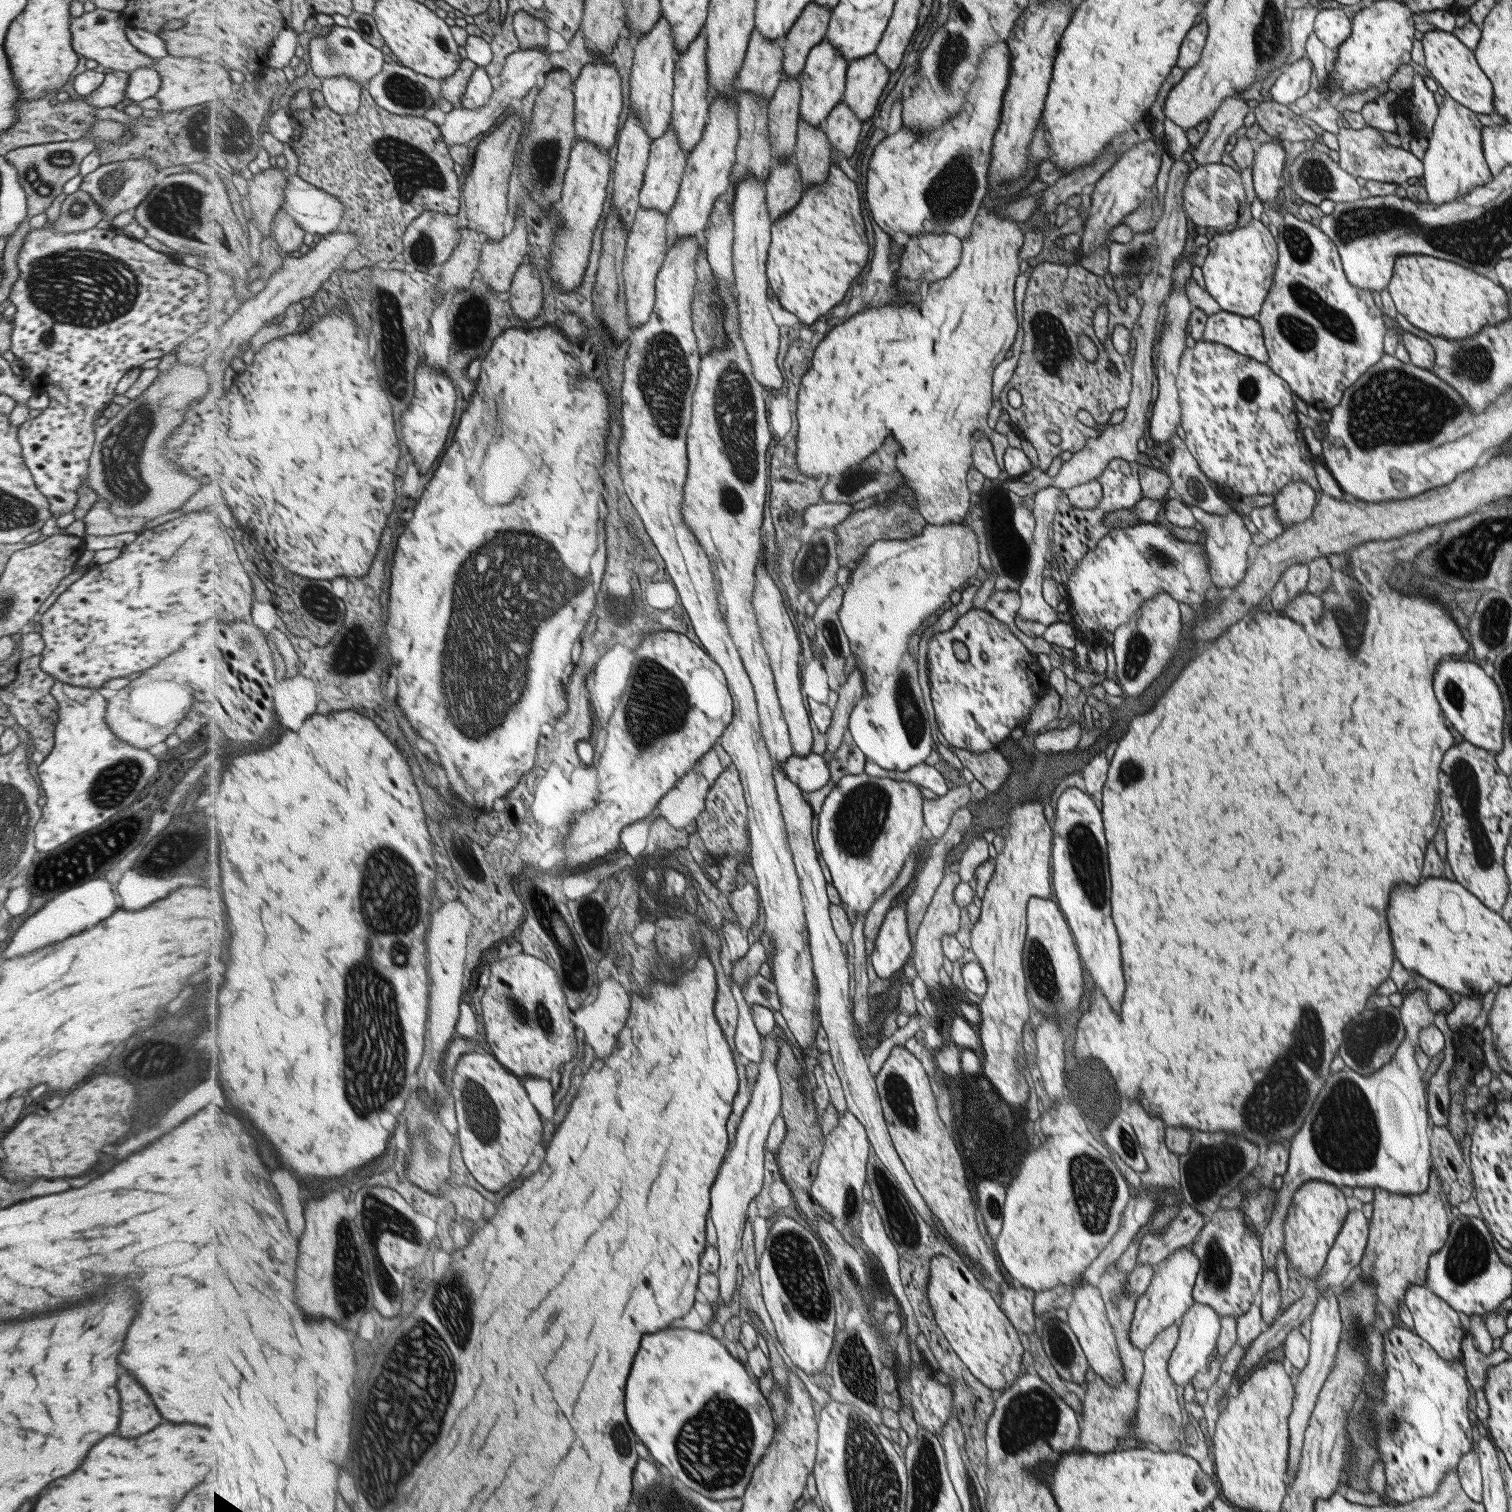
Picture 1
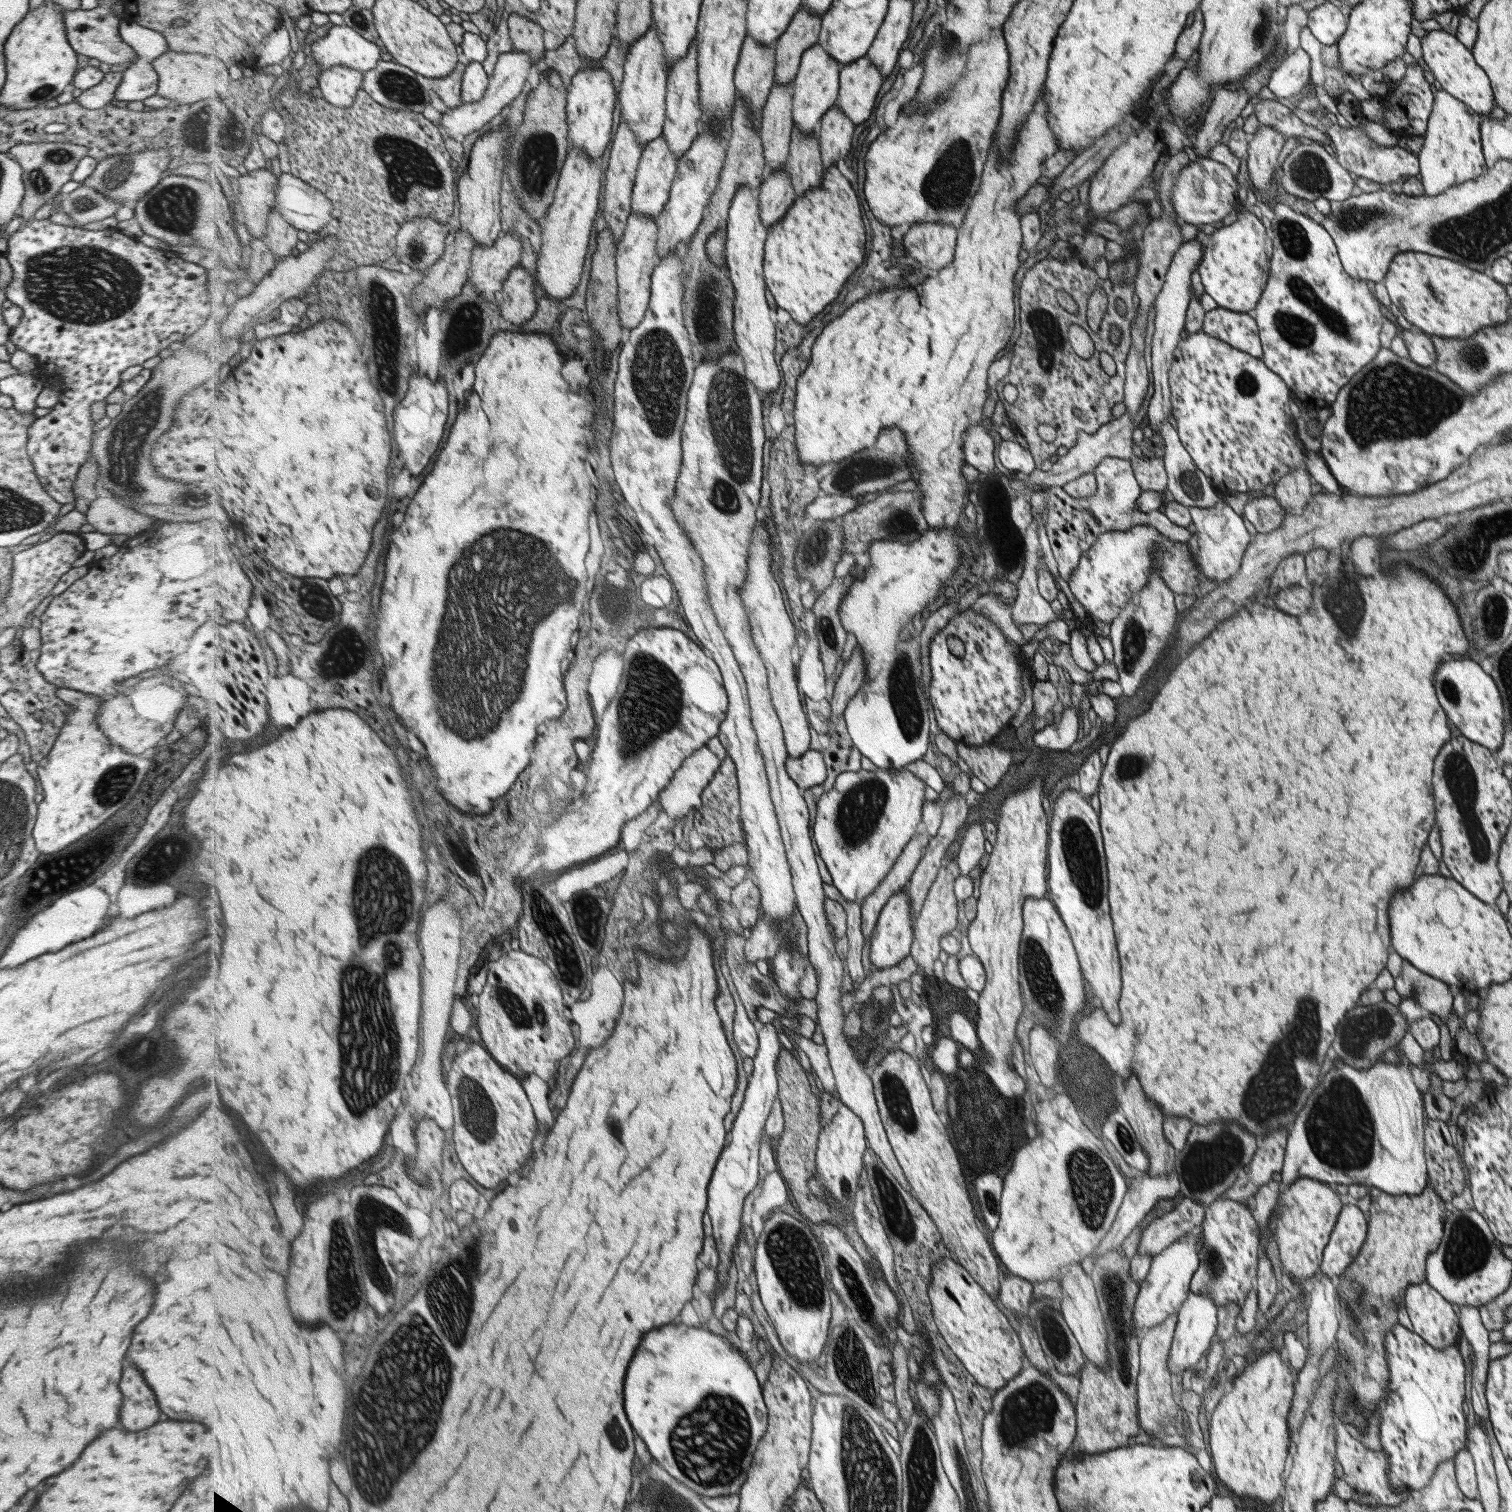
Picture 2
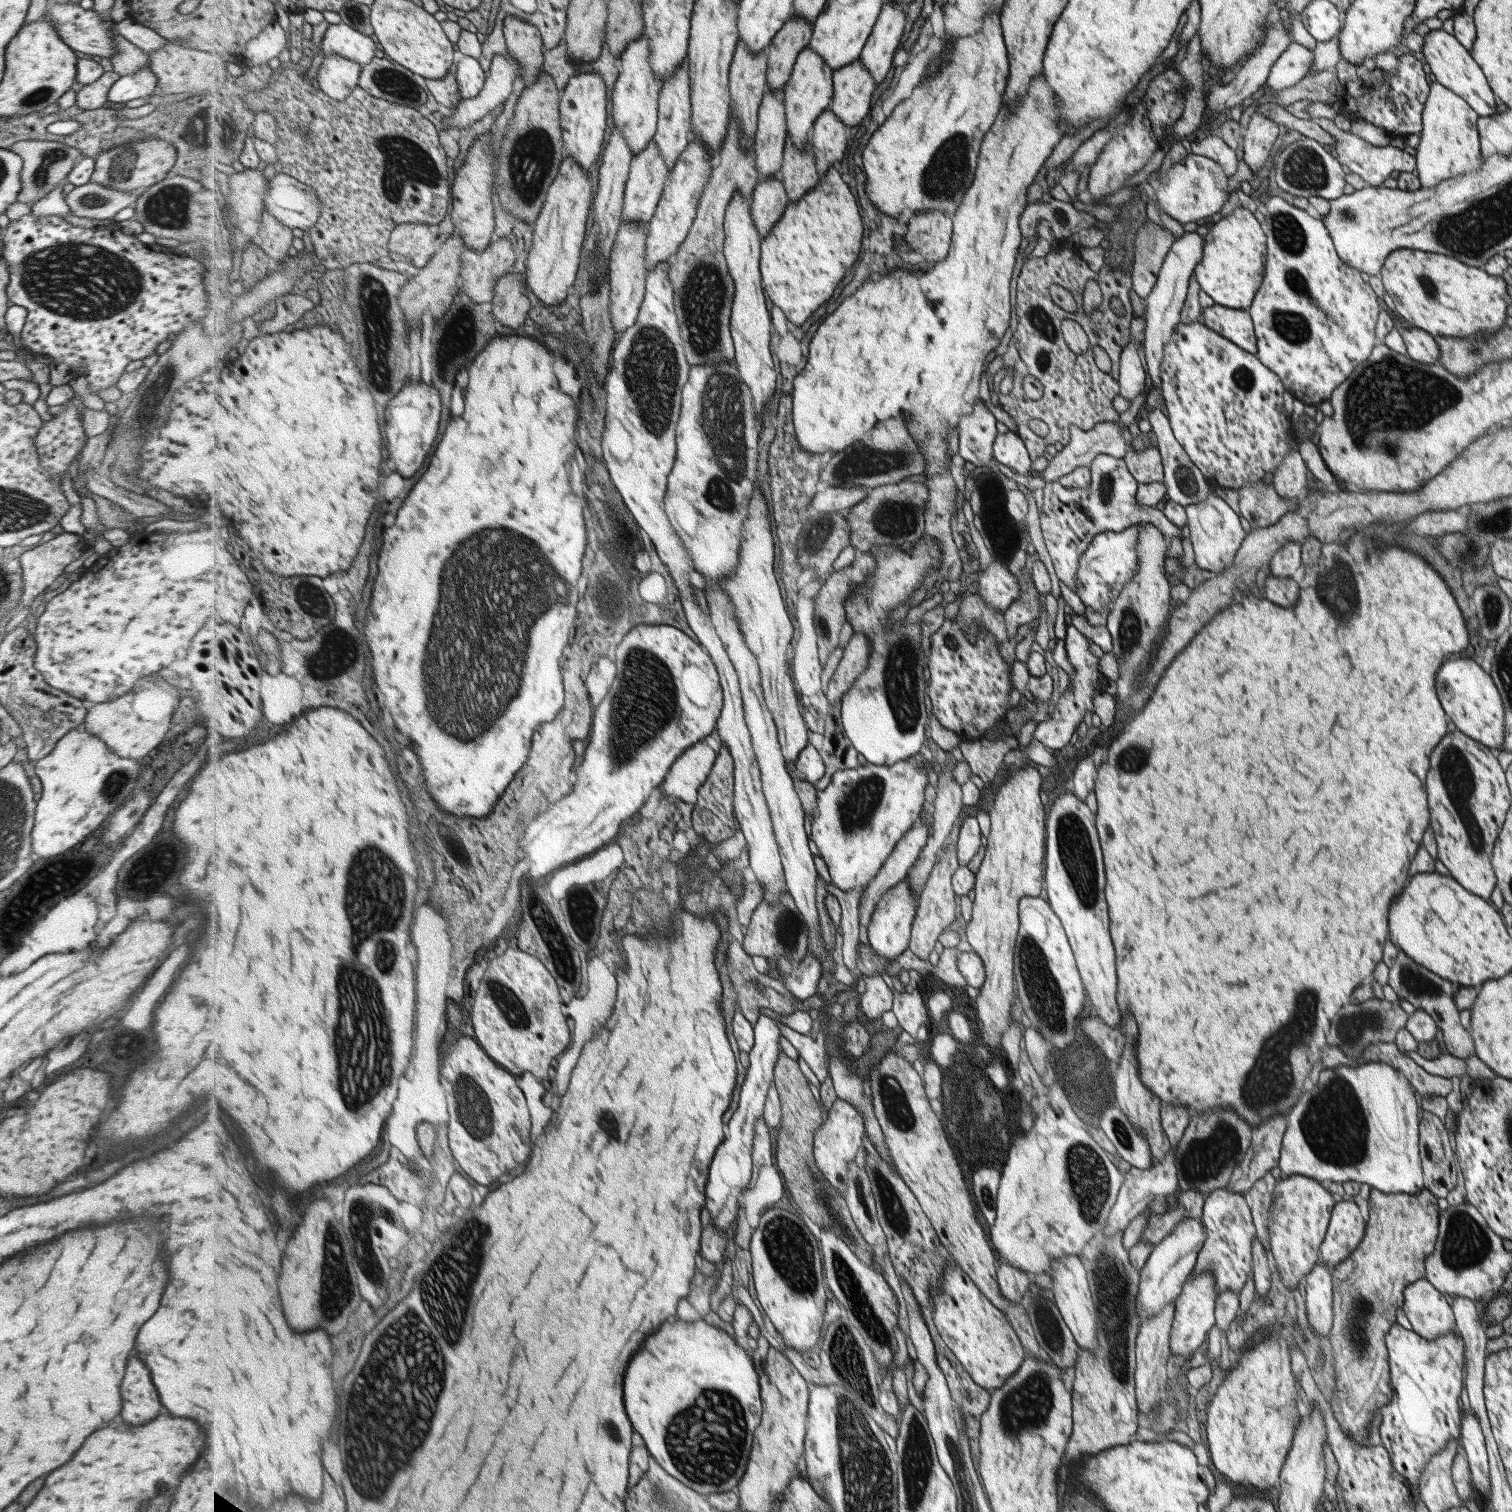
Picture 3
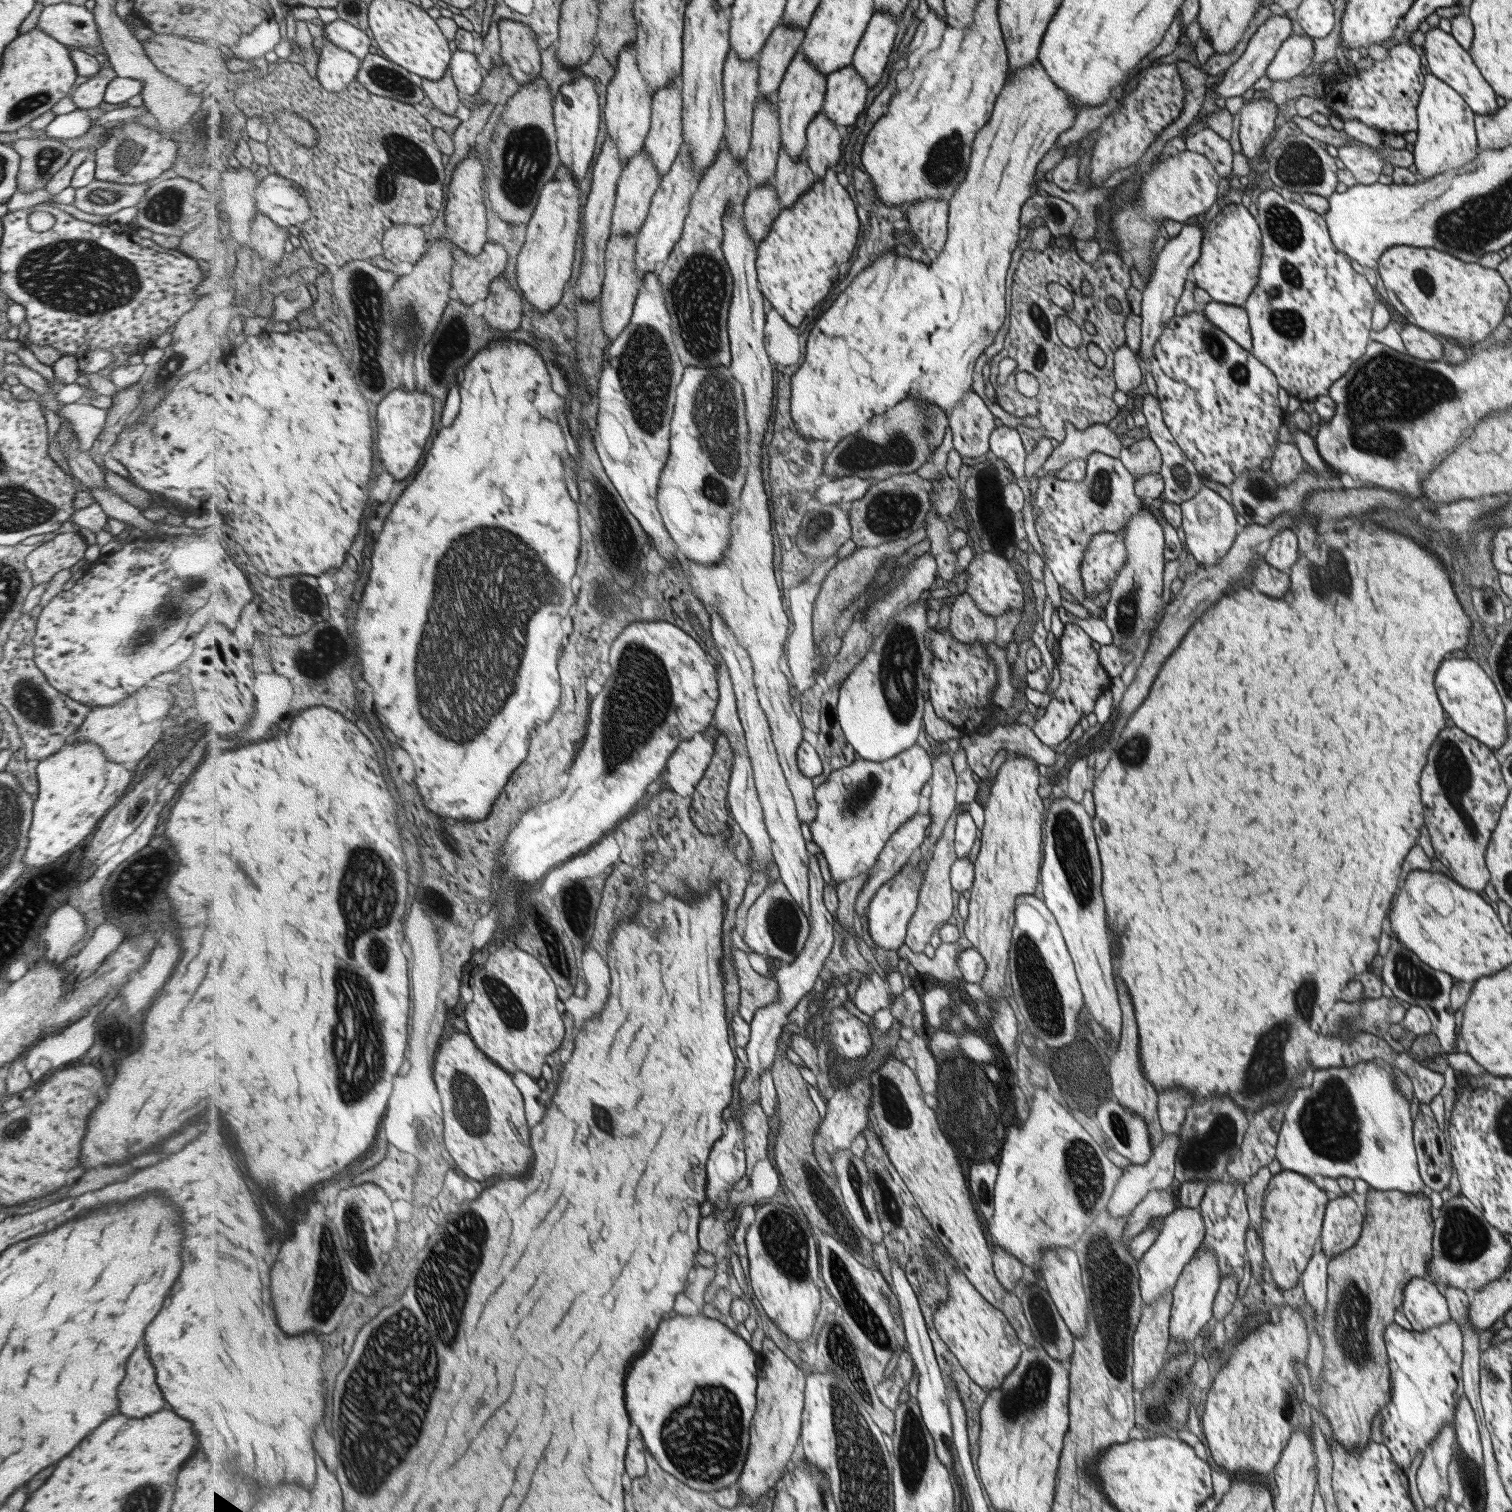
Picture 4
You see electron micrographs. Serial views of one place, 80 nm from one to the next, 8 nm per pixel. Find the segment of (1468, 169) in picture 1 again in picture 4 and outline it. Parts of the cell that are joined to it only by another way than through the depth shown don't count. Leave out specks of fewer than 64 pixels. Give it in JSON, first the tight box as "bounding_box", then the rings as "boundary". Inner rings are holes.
{"bounding_box":[1409,72,1478,178],"boundary":[[[1426,72],[1424,89],[1416,106],[1416,141],[1409,147],[1421,178],[1435,177],[1446,170],[1461,168],[1476,157],[1478,150],[1473,132],[1473,113],[1462,95],[1457,94],[1448,83],[1441,82],[1436,75]]]}

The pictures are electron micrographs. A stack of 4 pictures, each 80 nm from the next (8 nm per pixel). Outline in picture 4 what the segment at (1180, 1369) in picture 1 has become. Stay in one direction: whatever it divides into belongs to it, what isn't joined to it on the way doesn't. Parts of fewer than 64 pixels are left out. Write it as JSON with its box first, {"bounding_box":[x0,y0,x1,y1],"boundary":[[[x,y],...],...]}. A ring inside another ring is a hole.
{"bounding_box":[1168,1249,1220,1344],"boundary":[[[1197,1249],[1191,1260],[1183,1267],[1177,1276],[1175,1287],[1171,1289],[1172,1303],[1168,1320],[1168,1336],[1175,1342],[1189,1342],[1192,1344],[1199,1330],[1207,1325],[1212,1316],[1212,1304],[1217,1293],[1220,1272],[1216,1258],[1210,1250]]]}

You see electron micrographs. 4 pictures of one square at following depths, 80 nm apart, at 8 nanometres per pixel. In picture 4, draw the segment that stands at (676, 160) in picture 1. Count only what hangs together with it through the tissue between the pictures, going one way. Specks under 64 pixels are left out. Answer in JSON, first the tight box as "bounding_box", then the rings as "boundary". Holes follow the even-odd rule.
{"bounding_box":[611,151,663,236],"boundary":[[[641,151],[627,161],[617,186],[617,201],[615,201],[613,227],[611,227],[612,236],[638,234],[649,217],[653,198],[656,197],[656,192],[662,183],[663,174],[658,170],[656,162],[647,151]]]}

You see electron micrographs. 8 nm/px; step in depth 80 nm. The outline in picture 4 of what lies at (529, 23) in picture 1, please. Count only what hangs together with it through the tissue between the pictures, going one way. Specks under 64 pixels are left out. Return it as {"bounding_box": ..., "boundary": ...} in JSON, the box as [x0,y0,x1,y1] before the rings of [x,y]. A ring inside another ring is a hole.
{"bounding_box":[499,19,541,85],"boundary":[[[502,19],[499,26],[501,60],[510,67],[511,75],[520,85],[533,82],[541,74],[538,34],[528,24],[515,19]]]}

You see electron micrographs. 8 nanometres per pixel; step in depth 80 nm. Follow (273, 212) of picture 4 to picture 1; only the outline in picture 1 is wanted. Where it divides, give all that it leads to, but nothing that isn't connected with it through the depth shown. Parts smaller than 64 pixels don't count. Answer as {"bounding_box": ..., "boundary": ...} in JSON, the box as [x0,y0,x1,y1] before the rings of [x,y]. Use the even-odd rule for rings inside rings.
{"bounding_box":[283,174,345,235],"boundary":[[[298,174],[290,176],[283,209],[312,235],[337,233],[345,215],[345,206],[339,198],[317,188]]]}

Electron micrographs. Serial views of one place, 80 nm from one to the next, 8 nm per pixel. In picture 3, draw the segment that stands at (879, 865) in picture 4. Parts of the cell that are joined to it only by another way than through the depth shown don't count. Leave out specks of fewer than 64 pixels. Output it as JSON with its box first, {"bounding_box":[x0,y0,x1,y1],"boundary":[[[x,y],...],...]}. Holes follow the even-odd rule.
{"bounding_box":[860,822,928,928],"boundary":[[[923,822],[905,832],[873,877],[873,882],[863,890],[860,902],[860,924],[863,928],[869,928],[873,909],[883,894],[906,878],[907,871],[925,846],[928,833]]]}

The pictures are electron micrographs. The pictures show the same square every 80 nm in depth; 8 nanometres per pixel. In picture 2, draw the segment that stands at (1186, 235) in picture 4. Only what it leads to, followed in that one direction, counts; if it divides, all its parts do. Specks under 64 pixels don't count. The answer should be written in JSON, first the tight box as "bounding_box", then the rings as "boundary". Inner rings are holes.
{"bounding_box":[1147,239,1201,433],"boundary":[[[1195,239],[1182,241],[1179,249],[1171,256],[1171,263],[1164,274],[1164,281],[1159,294],[1153,301],[1152,308],[1155,311],[1153,317],[1153,335],[1151,336],[1151,376],[1153,377],[1153,395],[1147,405],[1147,422],[1153,433],[1159,433],[1158,428],[1162,422],[1167,422],[1167,416],[1172,415],[1172,406],[1170,403],[1170,386],[1168,381],[1168,372],[1173,360],[1173,353],[1179,342],[1179,334],[1184,330],[1185,309],[1189,302],[1191,294],[1189,276],[1196,269],[1201,254],[1201,243]]]}

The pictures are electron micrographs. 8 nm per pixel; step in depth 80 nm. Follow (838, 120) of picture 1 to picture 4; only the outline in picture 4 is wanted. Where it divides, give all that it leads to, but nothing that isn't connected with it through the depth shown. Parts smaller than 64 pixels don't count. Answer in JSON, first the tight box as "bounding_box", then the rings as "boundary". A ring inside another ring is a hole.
{"bounding_box":[800,113,843,179],"boundary":[[[819,113],[816,120],[809,125],[807,148],[800,158],[807,161],[821,179],[841,160],[841,148],[843,136],[837,128],[837,123],[826,114]]]}

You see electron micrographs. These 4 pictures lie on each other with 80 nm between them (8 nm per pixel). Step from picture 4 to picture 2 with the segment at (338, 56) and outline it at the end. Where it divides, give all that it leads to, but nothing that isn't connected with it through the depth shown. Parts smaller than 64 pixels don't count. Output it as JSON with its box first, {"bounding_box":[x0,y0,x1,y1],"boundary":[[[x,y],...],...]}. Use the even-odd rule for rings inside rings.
{"bounding_box":[318,64,363,108],"boundary":[[[342,64],[321,71],[318,78],[322,96],[341,108],[349,108],[355,104],[363,81],[363,72]]]}

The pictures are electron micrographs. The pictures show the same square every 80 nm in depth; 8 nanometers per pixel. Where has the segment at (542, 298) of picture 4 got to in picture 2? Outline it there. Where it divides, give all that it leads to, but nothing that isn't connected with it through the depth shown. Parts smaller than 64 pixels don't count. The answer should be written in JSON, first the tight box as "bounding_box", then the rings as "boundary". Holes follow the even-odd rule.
{"bounding_box":[536,146,606,303],"boundary":[[[571,146],[557,184],[555,203],[549,207],[548,216],[539,221],[544,232],[542,234],[544,245],[537,259],[536,276],[539,286],[542,286],[554,303],[557,299],[569,298],[579,286],[583,276],[591,232],[594,231],[595,218],[601,208],[603,178],[606,178],[603,176],[606,171],[599,164],[595,164],[595,161],[585,149]]]}

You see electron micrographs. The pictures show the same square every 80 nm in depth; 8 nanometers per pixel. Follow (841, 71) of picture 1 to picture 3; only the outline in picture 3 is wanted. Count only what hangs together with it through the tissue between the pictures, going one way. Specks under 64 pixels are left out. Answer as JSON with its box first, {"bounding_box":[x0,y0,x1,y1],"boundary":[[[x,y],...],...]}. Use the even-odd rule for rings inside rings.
{"bounding_box":[783,47,836,149],"boundary":[[[808,47],[799,54],[792,72],[792,78],[783,88],[787,107],[787,122],[789,139],[793,139],[800,149],[807,148],[811,142],[817,119],[826,109],[830,108],[834,99],[834,73],[836,70],[816,50]]]}

